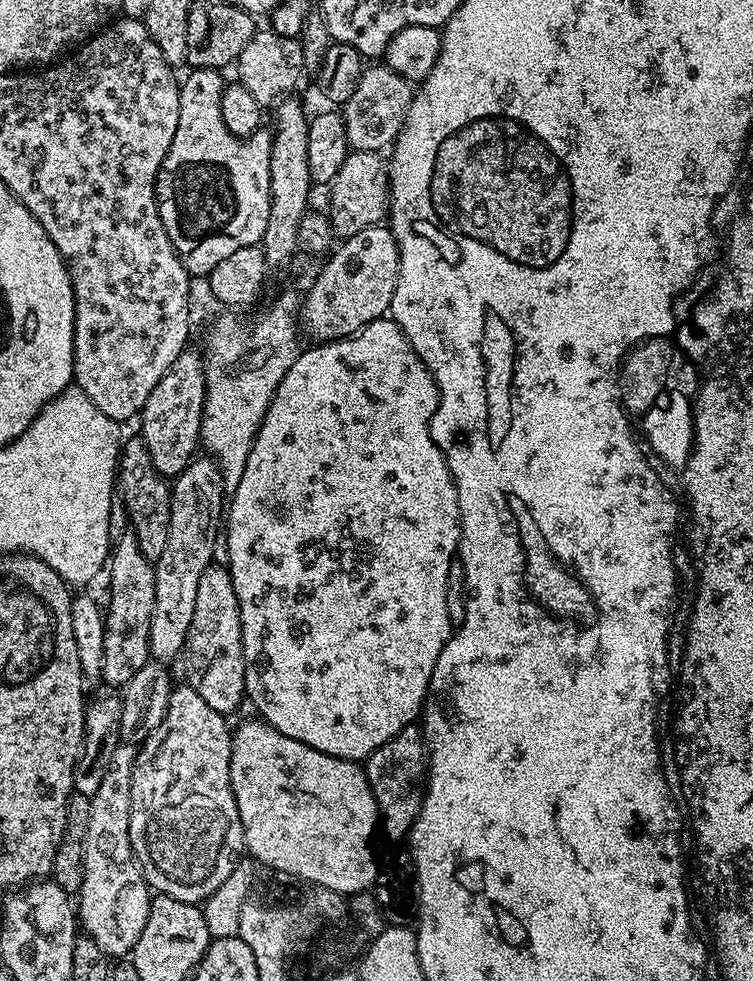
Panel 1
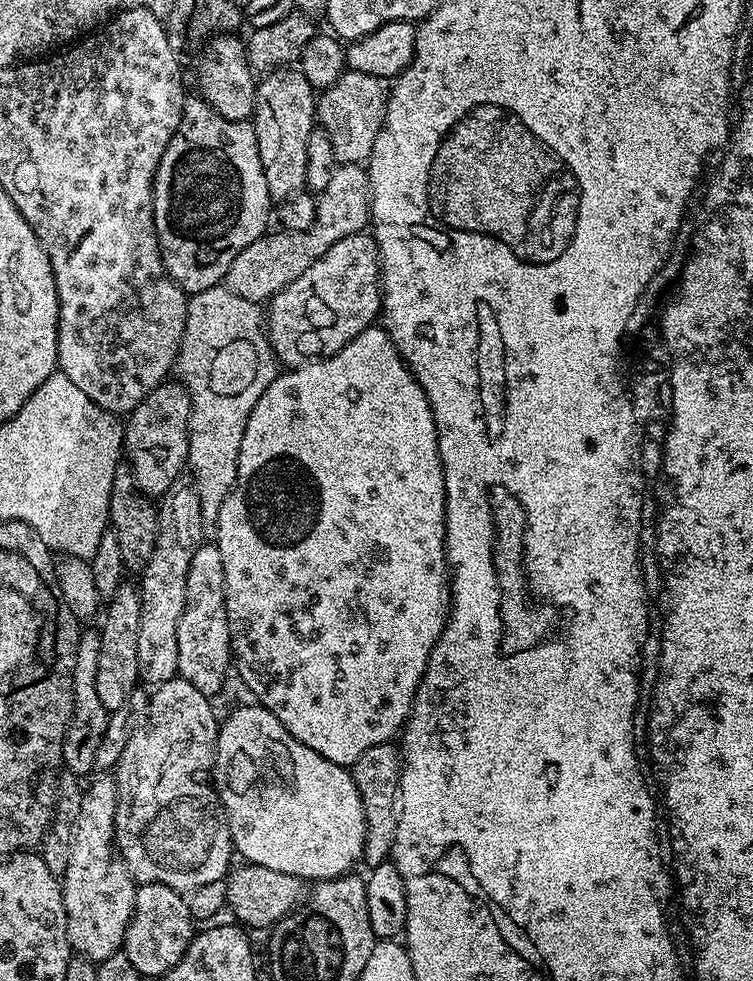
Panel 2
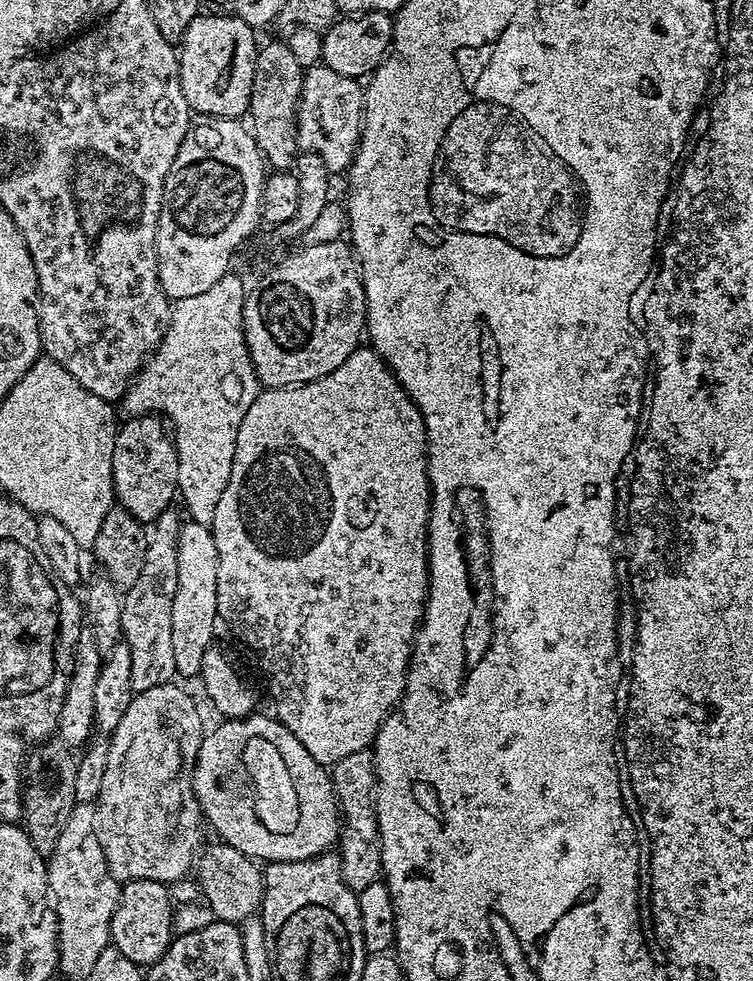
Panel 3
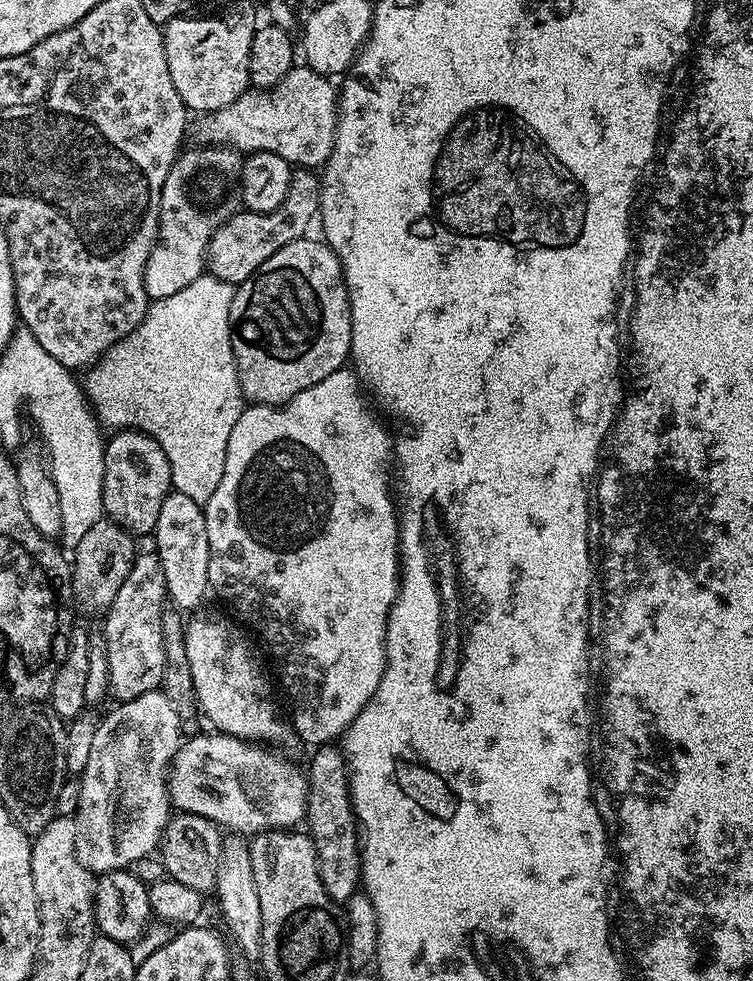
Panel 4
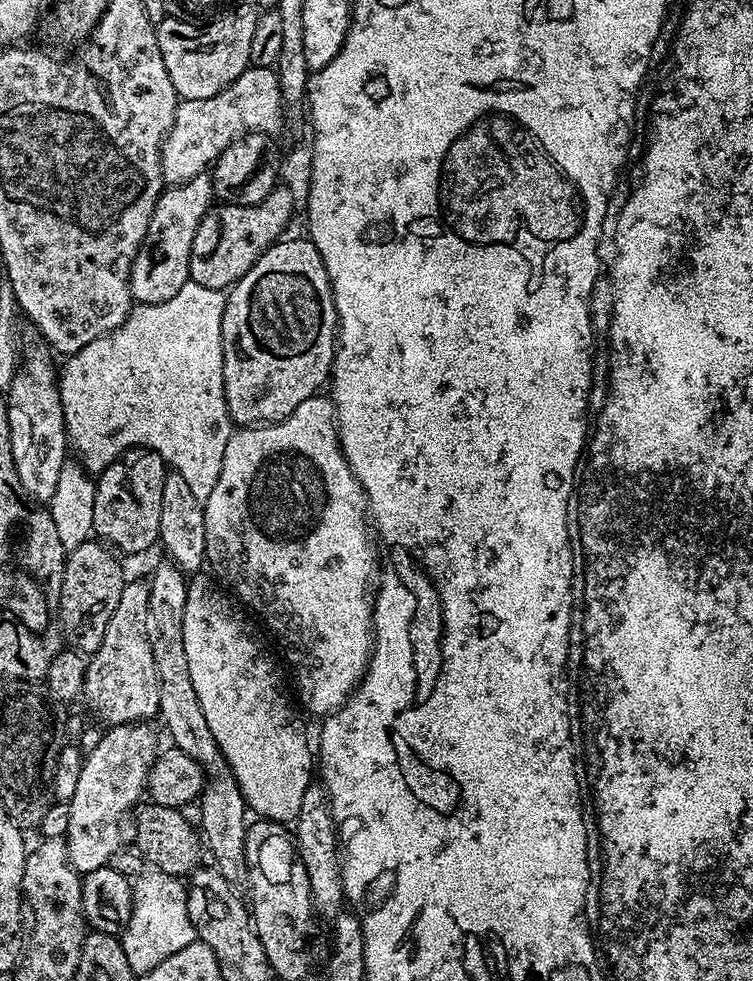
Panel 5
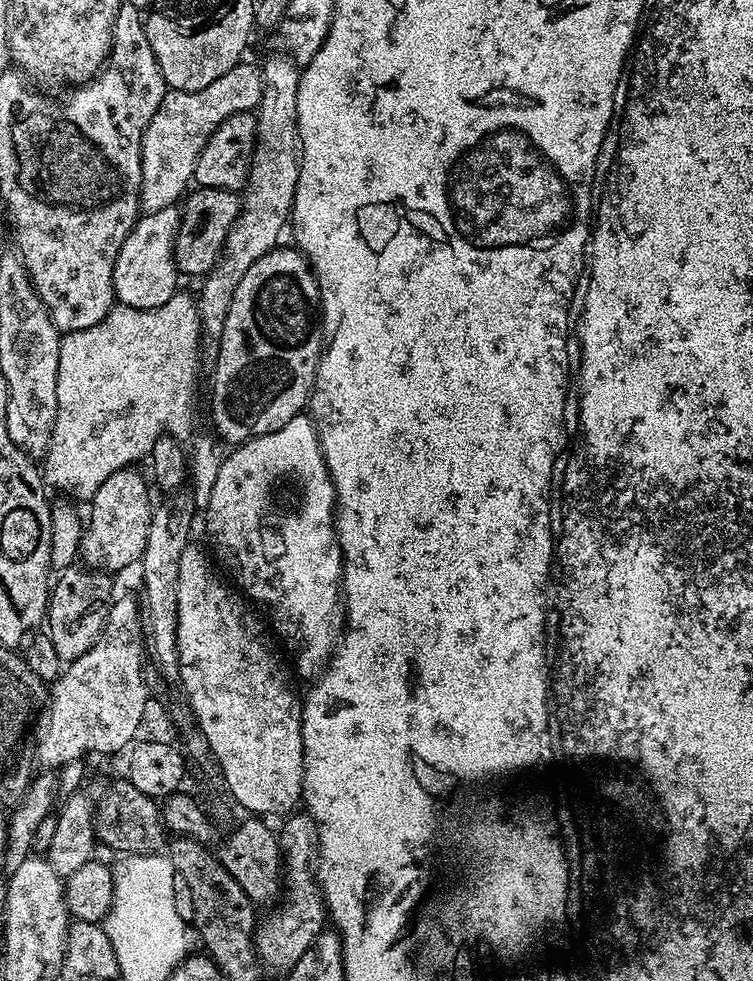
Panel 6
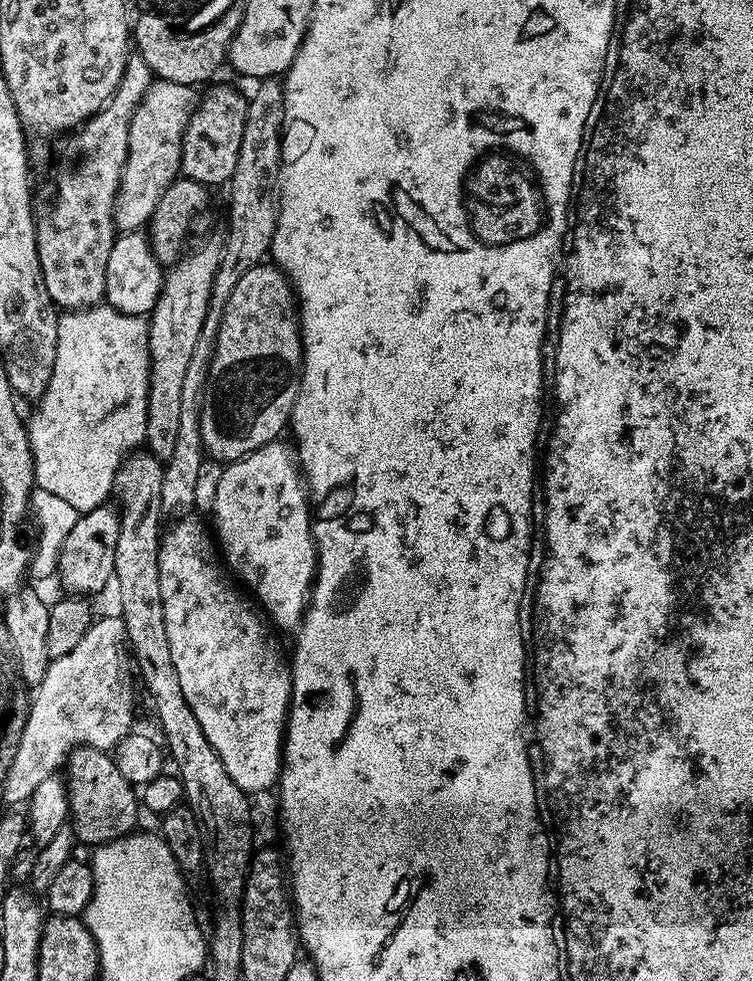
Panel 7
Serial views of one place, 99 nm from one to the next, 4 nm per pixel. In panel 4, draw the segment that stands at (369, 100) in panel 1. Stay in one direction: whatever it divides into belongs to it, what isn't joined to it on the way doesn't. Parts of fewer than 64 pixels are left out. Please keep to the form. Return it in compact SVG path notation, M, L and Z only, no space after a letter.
M307 66L293 67L292 71L280 81L282 90L276 87L271 89L272 96L264 100L264 90L246 91L246 98L250 102L242 102L242 108L250 104L252 116L246 116L244 120L211 120L207 114L201 115L200 136L203 143L208 146L237 146L241 144L247 150L263 150L265 152L277 152L281 158L287 160L289 164L299 165L299 160L304 160L308 156L307 167L312 170L319 169L328 161L328 156L332 153L332 138L336 131L337 113L334 109L338 104L338 88L332 85L333 81L329 77L318 74L313 68Z

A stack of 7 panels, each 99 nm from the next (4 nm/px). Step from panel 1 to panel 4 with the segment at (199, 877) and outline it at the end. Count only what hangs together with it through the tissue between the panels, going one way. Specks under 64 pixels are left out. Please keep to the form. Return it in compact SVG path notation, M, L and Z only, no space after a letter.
M163 690L147 692L134 700L115 705L117 708L96 729L94 746L84 771L79 773L80 797L74 815L76 822L76 856L93 874L131 869L160 847L165 828L174 812L168 799L166 773L182 747L180 715Z

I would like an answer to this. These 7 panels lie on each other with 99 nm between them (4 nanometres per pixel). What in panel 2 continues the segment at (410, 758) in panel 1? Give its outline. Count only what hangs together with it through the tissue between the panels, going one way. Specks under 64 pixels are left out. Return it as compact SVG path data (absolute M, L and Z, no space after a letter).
M389 742L370 746L350 765L358 794L362 798L362 810L366 818L366 838L364 839L363 863L369 869L376 868L391 857L392 843L396 837L396 818L398 815L398 793L400 790L400 769L402 753L395 743Z

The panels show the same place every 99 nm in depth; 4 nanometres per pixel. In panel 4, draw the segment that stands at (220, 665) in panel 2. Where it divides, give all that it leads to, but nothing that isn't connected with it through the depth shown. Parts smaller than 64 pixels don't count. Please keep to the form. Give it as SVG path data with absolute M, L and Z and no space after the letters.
M178 491L168 493L166 502L162 502L162 511L158 514L155 555L160 557L160 565L166 578L168 596L177 609L201 607L204 591L209 591L208 571L210 570L210 538L206 538L206 518L201 504L194 498Z

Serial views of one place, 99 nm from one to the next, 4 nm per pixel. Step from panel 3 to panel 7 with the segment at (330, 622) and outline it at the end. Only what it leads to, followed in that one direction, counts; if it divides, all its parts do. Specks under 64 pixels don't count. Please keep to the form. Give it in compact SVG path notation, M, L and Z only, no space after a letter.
M273 442L262 446L249 456L231 461L224 468L222 478L218 478L218 490L214 494L214 506L210 516L211 519L216 519L214 536L227 567L233 573L236 571L248 583L247 591L253 592L251 595L258 604L260 599L259 607L267 613L277 629L295 630L300 627L304 610L308 606L310 589L314 584L312 579L316 576L318 546L312 537L314 516L310 511L310 497L300 471L297 453L289 445L288 449L280 443Z

